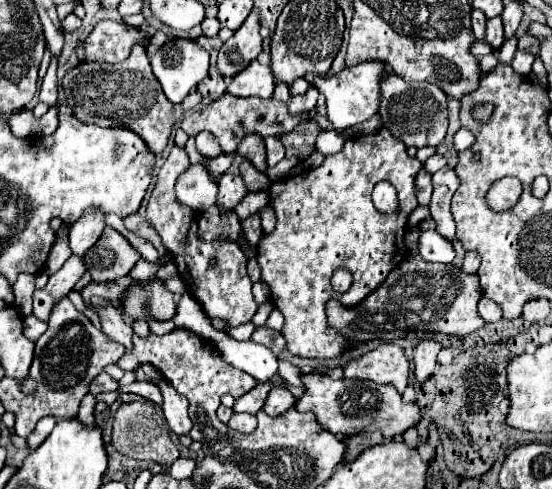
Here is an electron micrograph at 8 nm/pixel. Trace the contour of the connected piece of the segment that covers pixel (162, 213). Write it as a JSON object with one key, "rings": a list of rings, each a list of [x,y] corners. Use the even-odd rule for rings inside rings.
{"rings":[[[173,145],[171,155],[167,163],[161,167],[155,191],[149,199],[147,205],[147,219],[153,223],[153,227],[159,231],[163,245],[169,249],[173,255],[173,261],[179,269],[179,275],[185,279],[189,293],[201,303],[203,311],[209,317],[219,317],[229,323],[229,327],[243,325],[253,319],[257,311],[257,303],[251,293],[251,279],[247,273],[247,257],[241,251],[237,243],[225,241],[225,243],[203,243],[199,241],[199,231],[197,231],[197,213],[179,203],[175,195],[175,183],[177,177],[189,169],[189,157],[185,149],[179,149]],[[215,257],[215,265],[209,265],[209,259]]]}

